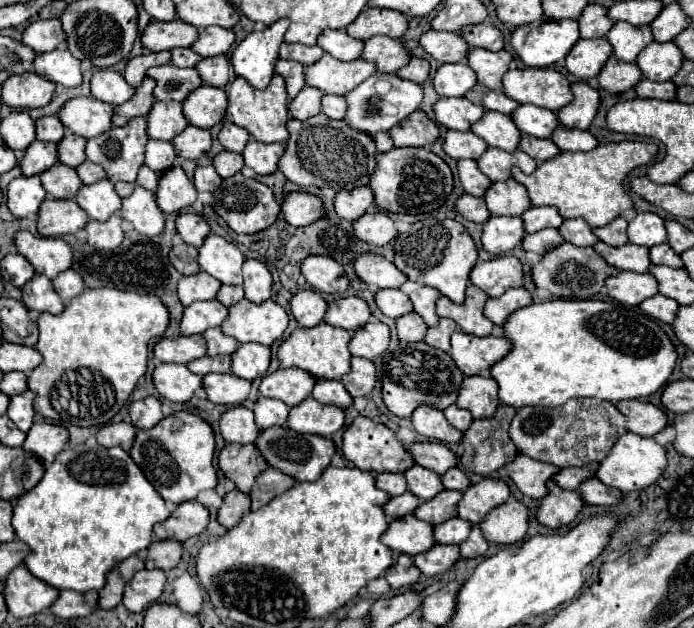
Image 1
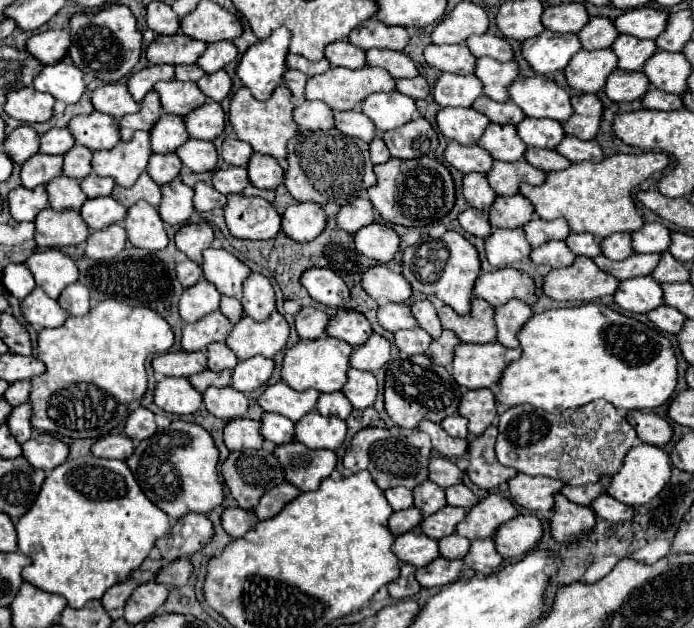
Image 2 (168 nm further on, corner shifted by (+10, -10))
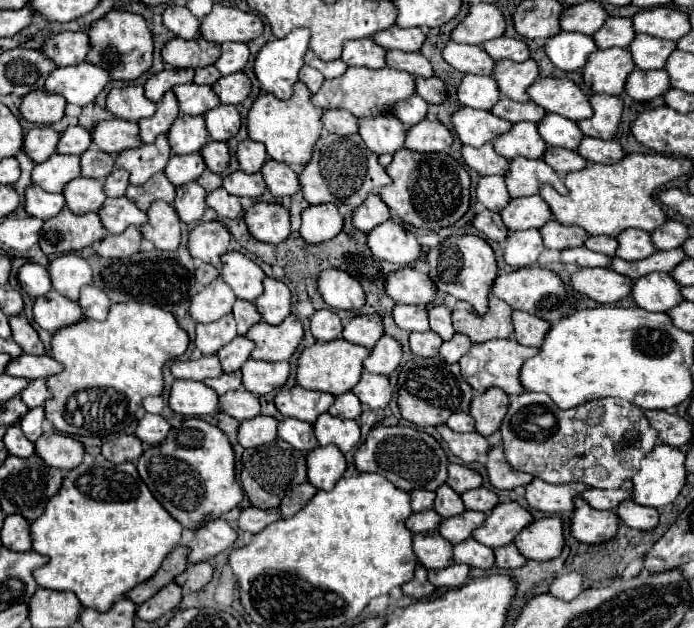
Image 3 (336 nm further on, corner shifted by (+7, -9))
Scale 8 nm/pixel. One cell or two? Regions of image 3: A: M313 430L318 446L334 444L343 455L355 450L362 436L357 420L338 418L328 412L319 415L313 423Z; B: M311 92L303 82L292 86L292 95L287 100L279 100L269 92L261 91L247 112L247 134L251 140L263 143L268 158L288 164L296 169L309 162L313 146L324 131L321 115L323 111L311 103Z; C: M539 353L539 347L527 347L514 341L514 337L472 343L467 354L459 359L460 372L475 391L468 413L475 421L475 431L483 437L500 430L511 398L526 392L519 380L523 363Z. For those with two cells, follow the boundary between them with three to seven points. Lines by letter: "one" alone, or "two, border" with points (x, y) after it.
A: one
B: one
C: two, border (475, 392), (495, 386), (499, 387), (510, 398)

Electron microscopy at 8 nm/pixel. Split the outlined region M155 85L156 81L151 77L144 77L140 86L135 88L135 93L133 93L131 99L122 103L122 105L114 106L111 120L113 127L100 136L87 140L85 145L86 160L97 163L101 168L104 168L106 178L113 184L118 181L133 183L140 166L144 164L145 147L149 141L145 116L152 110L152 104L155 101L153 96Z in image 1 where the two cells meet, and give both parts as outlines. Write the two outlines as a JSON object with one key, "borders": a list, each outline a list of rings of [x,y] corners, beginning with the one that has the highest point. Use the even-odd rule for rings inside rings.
{"borders":[[[[144,77],[140,86],[135,88],[131,99],[122,103],[122,105],[114,106],[112,115],[112,126],[123,126],[128,124],[128,120],[132,120],[136,116],[147,116],[152,110],[155,97],[153,96],[156,81],[151,77]]],[[[136,116],[132,120],[128,120],[127,125],[113,126],[100,136],[88,139],[85,145],[86,160],[104,168],[106,178],[113,184],[118,181],[133,183],[140,166],[144,164],[144,152],[148,141],[145,116]]]]}

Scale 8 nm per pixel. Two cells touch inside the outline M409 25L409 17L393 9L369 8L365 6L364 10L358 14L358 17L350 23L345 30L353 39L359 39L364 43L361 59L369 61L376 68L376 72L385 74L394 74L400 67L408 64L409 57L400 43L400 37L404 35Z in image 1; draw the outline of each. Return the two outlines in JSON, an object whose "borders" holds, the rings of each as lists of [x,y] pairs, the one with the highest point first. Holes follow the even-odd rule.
{"borders":[[[[369,8],[358,14],[345,30],[353,39],[366,41],[376,35],[386,35],[392,39],[400,39],[409,25],[409,17],[393,9]]],[[[386,35],[370,37],[363,43],[360,58],[372,63],[376,72],[379,73],[394,74],[400,67],[408,64],[411,56],[404,50],[400,40],[386,37]]]]}

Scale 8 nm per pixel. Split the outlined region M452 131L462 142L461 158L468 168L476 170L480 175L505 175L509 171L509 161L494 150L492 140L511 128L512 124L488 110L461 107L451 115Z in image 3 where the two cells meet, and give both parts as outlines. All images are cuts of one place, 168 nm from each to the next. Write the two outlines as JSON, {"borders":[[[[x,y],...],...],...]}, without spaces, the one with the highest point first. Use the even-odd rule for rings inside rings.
{"borders":[[[[461,107],[451,115],[452,131],[463,145],[479,148],[483,144],[492,143],[496,136],[499,136],[511,128],[512,124],[503,120],[488,110],[478,110],[476,108]]],[[[492,143],[483,144],[479,148],[463,145],[460,151],[466,166],[482,176],[505,175],[509,171],[509,161],[497,154]]]]}

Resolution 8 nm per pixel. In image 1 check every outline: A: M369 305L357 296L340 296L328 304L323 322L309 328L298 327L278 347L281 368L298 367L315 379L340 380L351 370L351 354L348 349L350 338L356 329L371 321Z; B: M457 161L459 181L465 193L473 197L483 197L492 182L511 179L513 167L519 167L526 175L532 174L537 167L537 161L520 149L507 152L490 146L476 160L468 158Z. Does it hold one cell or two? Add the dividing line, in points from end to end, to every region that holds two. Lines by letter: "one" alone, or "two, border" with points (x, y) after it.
A: two, border (323, 322), (338, 327), (352, 332)
B: two, border (475, 160), (479, 170), (492, 181)

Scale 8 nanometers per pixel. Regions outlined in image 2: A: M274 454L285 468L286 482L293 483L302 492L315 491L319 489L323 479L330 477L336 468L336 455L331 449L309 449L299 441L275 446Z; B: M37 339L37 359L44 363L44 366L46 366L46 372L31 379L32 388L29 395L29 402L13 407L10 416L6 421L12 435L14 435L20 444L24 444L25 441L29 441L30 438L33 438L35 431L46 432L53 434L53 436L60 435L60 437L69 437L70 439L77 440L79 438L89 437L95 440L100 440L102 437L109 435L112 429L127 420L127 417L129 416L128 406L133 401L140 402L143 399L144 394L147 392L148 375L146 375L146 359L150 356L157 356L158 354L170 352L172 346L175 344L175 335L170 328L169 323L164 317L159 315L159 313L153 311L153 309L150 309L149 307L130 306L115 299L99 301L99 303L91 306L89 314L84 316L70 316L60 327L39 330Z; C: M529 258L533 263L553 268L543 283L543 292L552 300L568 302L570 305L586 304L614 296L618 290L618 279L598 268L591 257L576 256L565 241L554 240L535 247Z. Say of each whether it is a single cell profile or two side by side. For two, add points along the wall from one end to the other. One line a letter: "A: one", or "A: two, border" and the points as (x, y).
A: one
B: two, border (30, 402), (32, 409), (30, 421), (34, 431)
C: two, border (577, 256), (568, 266), (553, 268)

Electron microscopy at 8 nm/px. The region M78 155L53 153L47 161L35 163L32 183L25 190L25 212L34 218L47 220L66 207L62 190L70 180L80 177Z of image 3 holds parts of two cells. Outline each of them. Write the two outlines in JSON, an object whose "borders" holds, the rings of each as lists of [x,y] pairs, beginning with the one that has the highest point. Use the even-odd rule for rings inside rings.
{"borders":[[[[53,153],[47,161],[35,163],[32,170],[32,184],[41,186],[46,192],[62,193],[65,184],[80,177],[78,155]]],[[[30,184],[25,190],[25,212],[34,218],[47,220],[66,207],[62,193],[46,192],[41,186]]]]}

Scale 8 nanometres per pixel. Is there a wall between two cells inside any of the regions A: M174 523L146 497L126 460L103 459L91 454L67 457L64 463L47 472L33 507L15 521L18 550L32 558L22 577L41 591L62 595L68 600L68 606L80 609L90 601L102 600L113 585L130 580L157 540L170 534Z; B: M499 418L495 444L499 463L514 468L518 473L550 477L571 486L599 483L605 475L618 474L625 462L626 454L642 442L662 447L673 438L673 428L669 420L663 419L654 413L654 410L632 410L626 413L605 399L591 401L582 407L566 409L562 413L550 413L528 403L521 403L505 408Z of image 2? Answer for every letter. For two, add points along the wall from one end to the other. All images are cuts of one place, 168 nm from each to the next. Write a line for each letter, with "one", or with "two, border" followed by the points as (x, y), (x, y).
A: one
B: two, border (626, 413), (624, 415), (626, 420), (643, 441)

